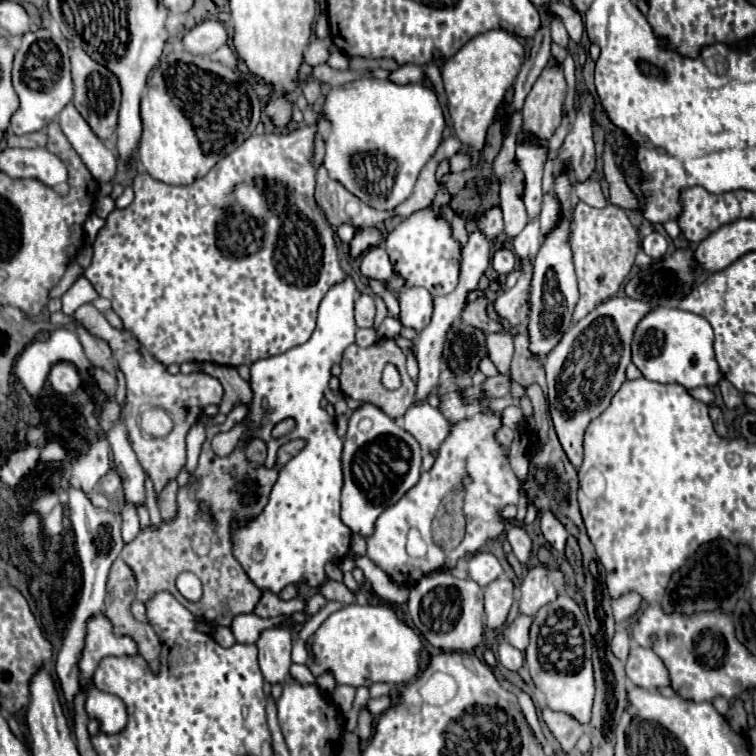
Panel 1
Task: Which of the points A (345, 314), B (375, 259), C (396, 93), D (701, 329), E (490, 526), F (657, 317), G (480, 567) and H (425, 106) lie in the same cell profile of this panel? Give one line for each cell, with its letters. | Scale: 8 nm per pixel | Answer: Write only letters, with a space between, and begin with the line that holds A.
A
B
C H
D F
E
G

